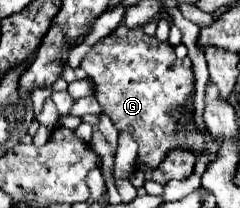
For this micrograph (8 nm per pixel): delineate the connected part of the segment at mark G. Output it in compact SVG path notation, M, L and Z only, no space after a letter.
M120 24L110 36L92 46L82 62L82 70L94 82L94 96L116 130L130 132L136 138L140 160L146 168L158 168L174 148L186 148L200 154L214 142L208 132L198 130L192 114L188 120L180 122L184 106L192 106L194 102L194 72L190 58L178 58L168 42L146 36L142 28L128 30Z

